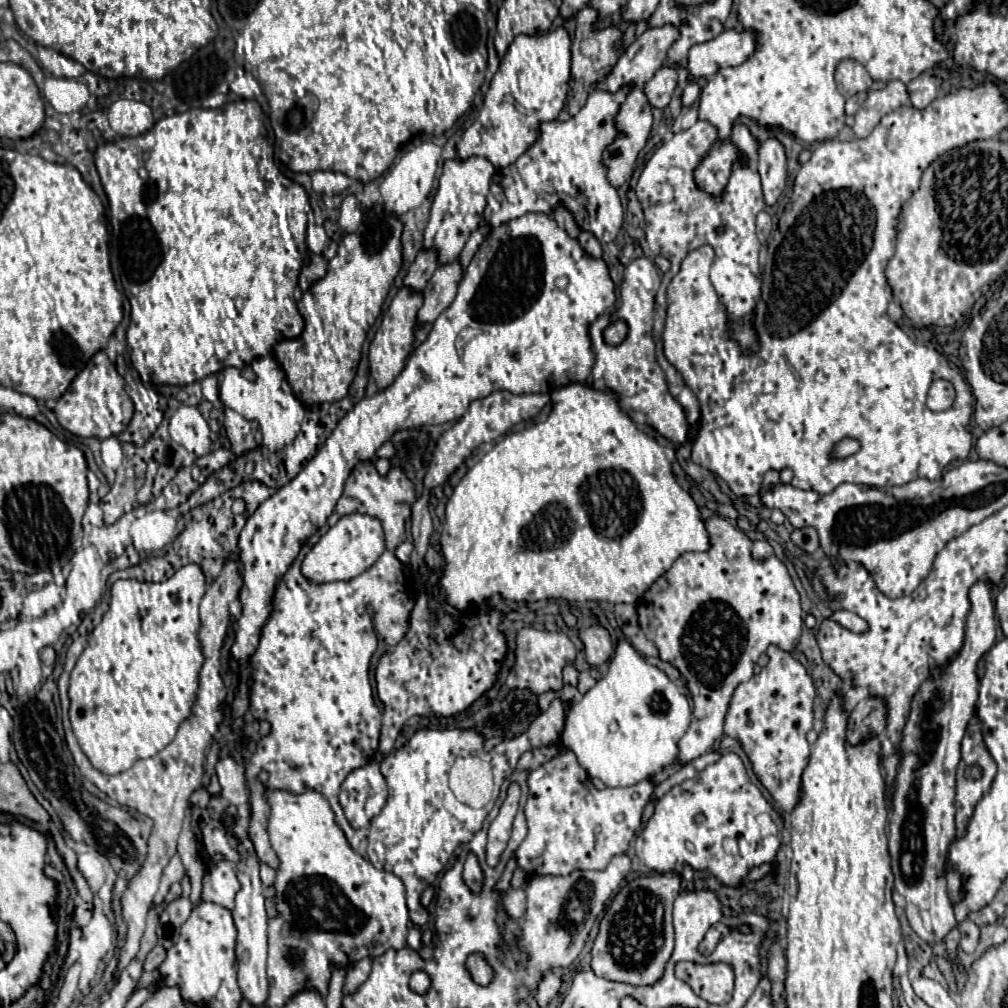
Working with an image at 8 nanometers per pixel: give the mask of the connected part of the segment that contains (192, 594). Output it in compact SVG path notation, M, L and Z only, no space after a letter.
M198 565L178 569L164 583L140 583L130 579L114 583L110 609L92 629L88 645L70 675L68 691L74 735L98 771L116 775L130 769L134 761L156 755L174 739L178 725L190 717L198 691L198 671L204 663L198 643L198 605L204 593L206 581Z

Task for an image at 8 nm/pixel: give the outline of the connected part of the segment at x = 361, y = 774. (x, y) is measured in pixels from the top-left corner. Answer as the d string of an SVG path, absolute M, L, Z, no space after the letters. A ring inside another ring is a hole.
M378 761L354 769L342 783L340 805L354 829L370 827L370 819L382 811L386 803L386 781L382 779Z

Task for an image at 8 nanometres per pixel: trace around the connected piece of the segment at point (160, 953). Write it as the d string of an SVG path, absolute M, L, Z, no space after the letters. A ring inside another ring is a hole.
M156 945L156 947L148 953L148 957L146 957L144 971L154 971L154 969L158 969L164 959L166 959L166 949L164 949L162 945Z

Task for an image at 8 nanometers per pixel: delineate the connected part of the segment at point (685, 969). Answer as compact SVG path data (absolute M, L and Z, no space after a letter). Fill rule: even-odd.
M680 961L676 965L676 977L684 979L692 991L708 1003L722 1005L730 1001L734 987L734 973L724 963L698 965L690 961Z

